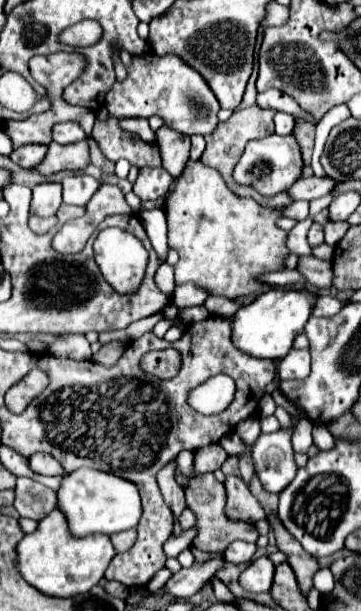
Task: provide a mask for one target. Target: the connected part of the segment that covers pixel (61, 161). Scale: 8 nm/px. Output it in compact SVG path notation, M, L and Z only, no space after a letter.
M78 141L72 145L60 145L60 143L50 143L50 149L40 163L40 167L34 167L40 175L52 175L58 171L82 171L90 163L88 157L88 143Z

